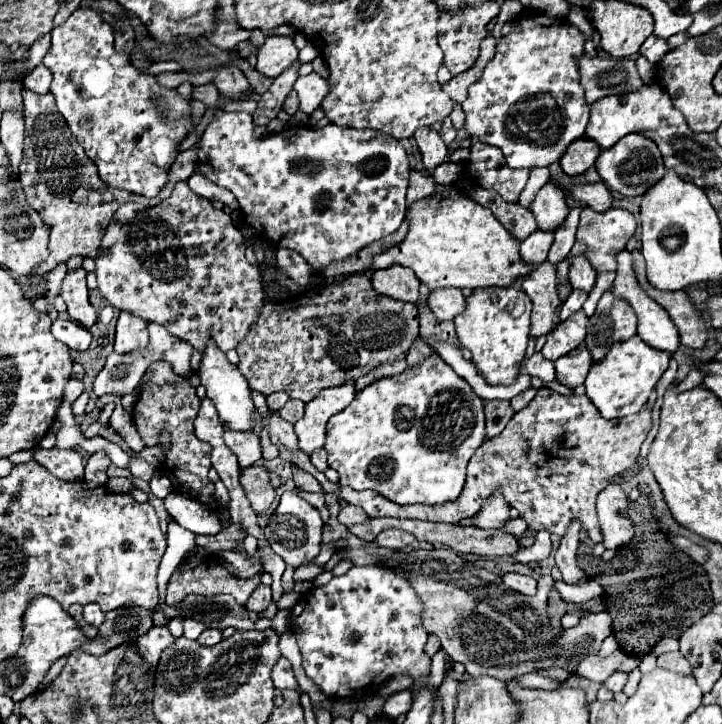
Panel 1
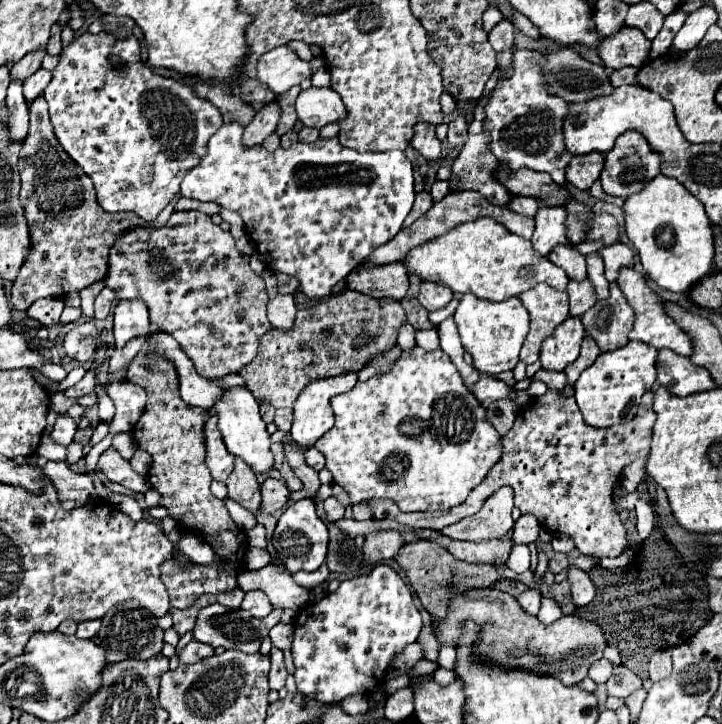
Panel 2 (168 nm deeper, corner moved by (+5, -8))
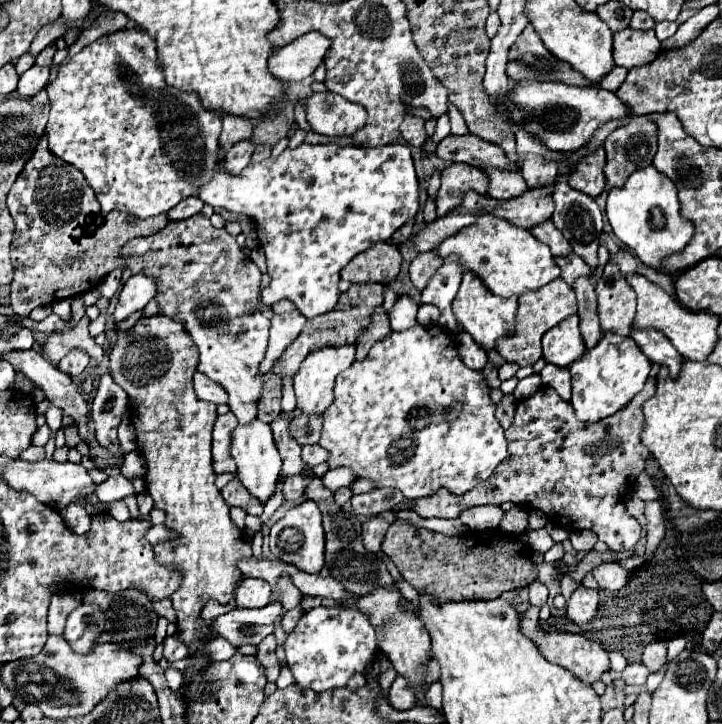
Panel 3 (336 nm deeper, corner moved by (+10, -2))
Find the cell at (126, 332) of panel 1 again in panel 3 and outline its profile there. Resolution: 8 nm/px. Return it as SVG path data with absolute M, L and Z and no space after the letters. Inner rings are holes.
M143 274L131 276L123 284L123 290L119 294L119 300L117 300L117 306L113 312L115 324L127 320L133 312L145 308L145 304L153 298L153 294L155 294L155 284L151 278L145 278Z

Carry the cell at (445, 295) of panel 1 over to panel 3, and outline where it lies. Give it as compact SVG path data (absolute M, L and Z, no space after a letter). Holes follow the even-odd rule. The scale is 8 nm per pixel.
M435 252L419 254L409 266L409 276L411 276L413 286L421 292L433 278L433 274L441 268L441 264L443 264L443 260Z

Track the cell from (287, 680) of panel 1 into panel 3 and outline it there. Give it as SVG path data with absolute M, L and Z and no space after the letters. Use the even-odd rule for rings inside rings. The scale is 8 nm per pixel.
M269 634L267 638L263 638L263 642L257 646L257 654L255 658L259 660L259 664L265 668L265 674L267 674L267 682L275 682L277 676L279 676L279 660L275 656L275 648L277 648L277 642L275 642L275 636Z

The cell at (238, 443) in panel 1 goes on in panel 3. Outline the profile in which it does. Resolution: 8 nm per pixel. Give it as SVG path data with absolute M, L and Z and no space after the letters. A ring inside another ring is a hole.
M235 478L221 490L225 502L229 506L239 506L243 510L247 510L247 514L253 514L253 516L261 516L263 514L263 504L257 502L255 498L251 498L251 494L245 490L245 486L241 486L241 480Z

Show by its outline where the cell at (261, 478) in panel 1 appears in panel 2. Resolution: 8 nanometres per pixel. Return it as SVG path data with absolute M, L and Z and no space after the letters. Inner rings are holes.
M266 478L262 482L262 512L280 510L290 500L290 490L282 480Z

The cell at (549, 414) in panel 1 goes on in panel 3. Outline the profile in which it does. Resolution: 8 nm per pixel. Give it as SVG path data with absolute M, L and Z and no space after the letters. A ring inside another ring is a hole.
M649 378L641 394L625 406L625 410L619 410L613 418L605 418L601 422L589 424L579 422L573 414L571 402L563 400L553 388L543 386L533 396L523 398L517 402L517 412L513 424L505 430L505 438L509 442L509 454L501 466L479 486L469 490L467 494L455 496L449 490L441 488L433 496L413 500L409 502L409 508L417 512L423 518L459 518L461 510L483 506L483 504L503 504L503 502L515 502L519 506L527 506L533 510L541 510L549 520L557 518L559 524L570 528L574 524L574 530L591 530L597 534L601 542L609 546L613 552L625 552L635 546L635 542L641 536L639 522L625 510L623 496L633 488L635 478L643 472L645 460L651 456L649 450L641 442L641 434L645 428L645 416L643 416L643 402L649 400L655 394L655 380Z

